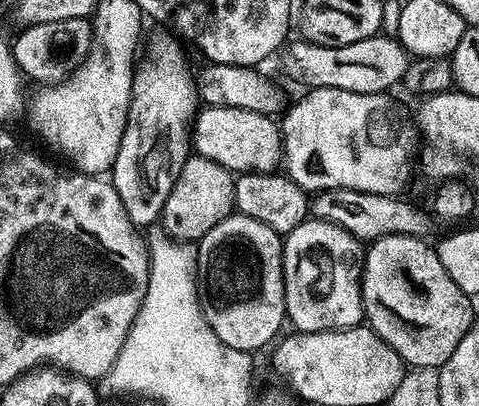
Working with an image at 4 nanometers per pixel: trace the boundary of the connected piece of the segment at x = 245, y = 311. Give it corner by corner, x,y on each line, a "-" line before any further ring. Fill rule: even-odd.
237,212
198,239
198,299
212,332
216,332
224,344
237,350
255,352
261,346
269,347
279,337
278,329
282,322
284,326
287,321
282,244
283,239
275,230
268,228
268,224
260,224
260,220
252,220

